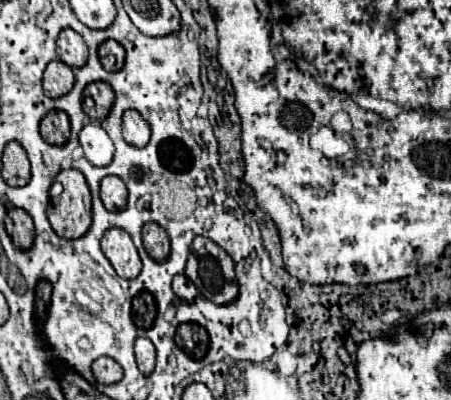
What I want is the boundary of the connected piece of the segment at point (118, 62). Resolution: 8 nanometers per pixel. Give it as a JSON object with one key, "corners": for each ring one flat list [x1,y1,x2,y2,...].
{"corners":[[106,41,100,45,98,49,98,55,100,55,100,61,104,65,106,71,114,73,114,71,120,71,124,67,124,59,126,59,126,51,122,49,120,43,116,41]]}

